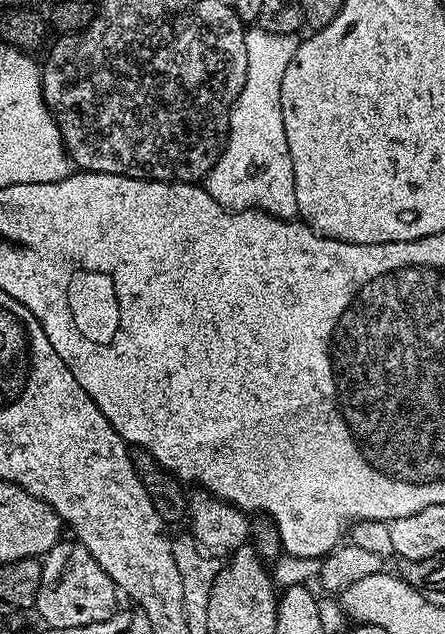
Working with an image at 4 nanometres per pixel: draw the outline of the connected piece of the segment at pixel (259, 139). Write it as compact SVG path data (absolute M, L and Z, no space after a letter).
M255 25L247 31L245 53L247 54L247 76L241 93L231 106L227 144L213 169L207 174L207 192L228 211L250 211L258 209L278 219L295 219L298 216L297 189L293 177L293 161L289 157L289 145L285 141L285 121L281 117L281 79L289 61L293 61L297 39L295 35L269 33Z

